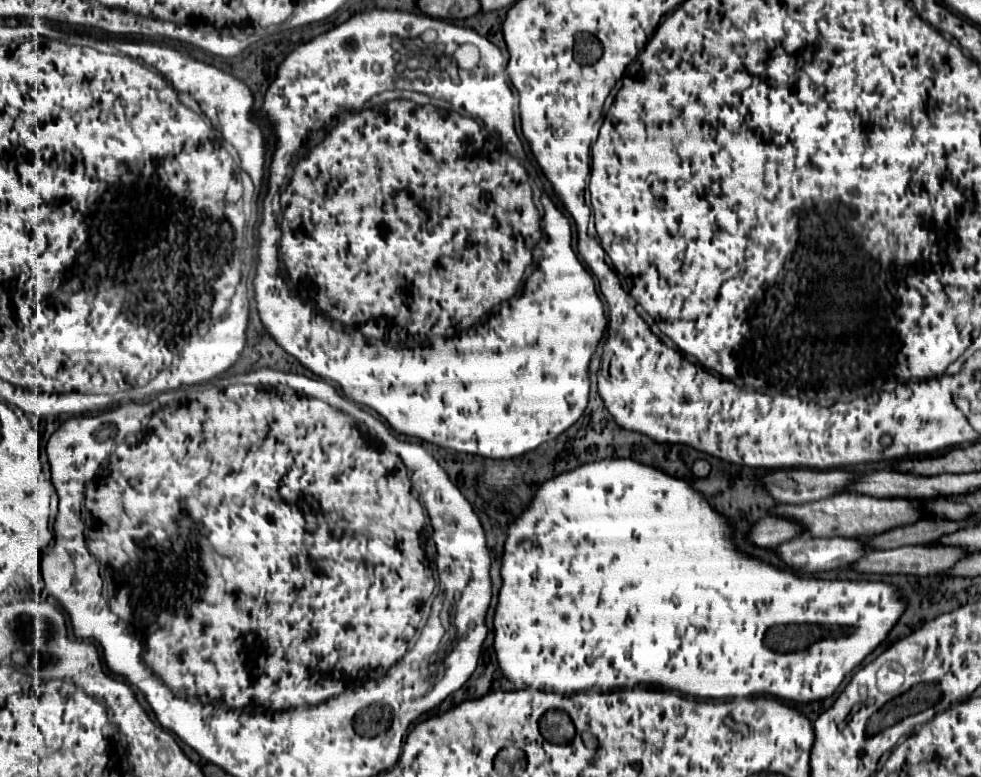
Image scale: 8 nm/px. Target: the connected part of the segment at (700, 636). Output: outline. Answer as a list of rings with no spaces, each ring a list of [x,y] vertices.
[[[607,458],[607,460],[601,460],[601,462],[591,462],[591,464],[585,464],[577,470],[571,470],[571,472],[565,472],[565,474],[559,474],[555,478],[551,478],[549,482],[545,482],[535,498],[533,498],[533,504],[519,516],[519,520],[515,524],[509,526],[509,534],[507,534],[507,542],[505,542],[505,556],[503,556],[503,568],[501,568],[501,576],[503,576],[503,586],[501,586],[501,594],[499,594],[499,604],[497,604],[497,614],[495,614],[495,652],[497,652],[497,660],[499,660],[499,668],[501,672],[515,684],[523,686],[523,688],[539,688],[539,690],[563,690],[565,694],[571,694],[571,692],[581,692],[581,690],[595,690],[599,688],[601,692],[607,692],[607,690],[615,690],[615,688],[627,688],[627,686],[637,686],[641,682],[649,682],[649,684],[659,684],[659,686],[665,686],[665,688],[671,688],[679,694],[687,694],[687,696],[695,696],[695,698],[713,698],[717,700],[719,696],[727,696],[727,698],[737,698],[737,696],[757,696],[757,694],[771,694],[771,696],[777,696],[777,698],[785,698],[785,700],[793,700],[793,702],[811,702],[811,700],[821,700],[821,698],[827,698],[831,696],[839,684],[843,682],[843,678],[853,670],[857,668],[863,658],[873,652],[889,634],[889,630],[897,624],[897,620],[901,618],[903,610],[905,610],[905,600],[899,598],[897,594],[897,588],[891,586],[891,584],[885,584],[885,582],[875,582],[875,584],[869,584],[869,582],[851,582],[851,580],[819,580],[819,578],[805,578],[805,576],[799,576],[795,572],[783,572],[783,570],[777,570],[773,568],[771,564],[763,562],[763,560],[757,560],[757,558],[751,558],[743,552],[739,552],[733,542],[733,528],[729,526],[729,522],[725,520],[725,516],[721,516],[719,512],[715,512],[709,502],[705,500],[703,494],[695,492],[689,482],[685,480],[677,480],[672,476],[663,474],[661,470],[655,470],[651,466],[645,466],[645,464],[639,464],[635,460],[629,460],[629,458]]]

